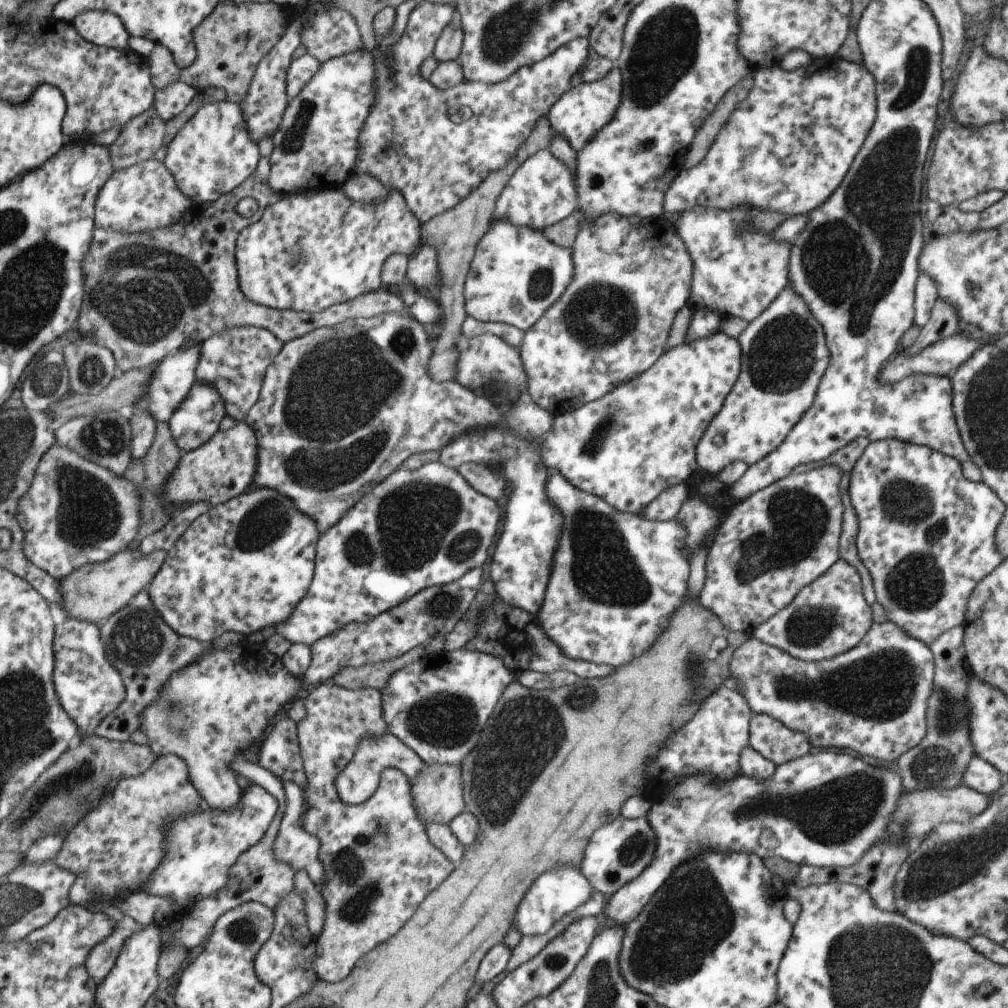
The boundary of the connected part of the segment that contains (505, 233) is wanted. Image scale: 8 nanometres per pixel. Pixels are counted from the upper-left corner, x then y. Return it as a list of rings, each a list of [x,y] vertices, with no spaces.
[[[494,219],[477,244],[472,267],[465,280],[465,309],[482,322],[514,325],[526,331],[563,295],[574,276],[572,249],[552,242],[541,230],[514,224],[510,219]]]

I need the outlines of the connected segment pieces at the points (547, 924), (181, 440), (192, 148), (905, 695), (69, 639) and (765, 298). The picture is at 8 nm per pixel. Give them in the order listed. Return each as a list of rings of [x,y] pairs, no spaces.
[[[556,867],[552,872],[545,872],[532,883],[526,895],[520,901],[520,908],[514,915],[512,925],[524,935],[543,935],[551,930],[555,920],[575,911],[592,894],[592,885],[576,867]]]
[[[195,381],[190,394],[167,423],[178,448],[188,452],[207,443],[218,431],[218,425],[226,415],[225,402],[217,388],[204,381]]]
[[[225,100],[200,108],[198,114],[167,145],[163,163],[194,204],[207,204],[240,186],[256,170],[260,159],[258,145],[247,131],[242,109],[239,104]]]
[[[886,620],[883,623],[872,623],[870,630],[860,642],[848,652],[843,652],[838,656],[826,659],[823,661],[803,661],[802,659],[792,658],[790,654],[760,642],[756,637],[748,638],[742,646],[739,646],[733,654],[729,664],[730,678],[736,682],[736,690],[744,695],[749,707],[754,715],[764,713],[781,723],[784,723],[788,728],[795,731],[800,731],[806,734],[810,746],[816,748],[848,748],[856,750],[859,756],[870,756],[876,758],[880,762],[894,762],[899,759],[908,749],[914,748],[924,738],[927,729],[927,700],[932,694],[935,677],[935,662],[932,651],[928,648],[925,642],[912,638],[904,629],[901,629],[896,623],[891,620]]]
[[[60,617],[56,627],[55,689],[63,707],[85,735],[94,734],[102,720],[126,698],[122,674],[110,661],[99,626],[88,621]]]
[[[696,207],[680,213],[680,218],[676,223],[673,223],[676,230],[676,235],[680,235],[680,238],[684,241],[688,252],[690,253],[693,262],[693,273],[691,282],[691,293],[688,297],[688,305],[693,309],[709,308],[717,310],[721,314],[721,318],[738,317],[748,322],[753,321],[761,312],[764,312],[765,308],[770,306],[770,303],[786,288],[789,284],[788,280],[788,261],[790,260],[791,243],[786,241],[778,241],[776,238],[772,238],[772,235],[764,233],[756,233],[749,226],[749,216],[752,212],[751,207],[737,207],[734,211],[721,211],[710,207]]]

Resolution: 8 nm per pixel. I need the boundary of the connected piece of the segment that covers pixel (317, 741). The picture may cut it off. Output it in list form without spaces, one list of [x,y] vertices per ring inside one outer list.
[[[329,682],[316,687],[307,698],[304,700],[306,709],[306,718],[297,723],[297,733],[299,738],[300,756],[303,760],[303,767],[305,770],[305,775],[307,776],[307,785],[303,788],[303,797],[307,807],[301,814],[300,820],[302,828],[308,834],[316,836],[320,841],[320,848],[318,853],[318,859],[322,863],[324,869],[324,882],[321,888],[321,895],[323,896],[325,902],[325,917],[323,931],[320,936],[316,938],[316,948],[315,957],[313,962],[314,972],[317,974],[318,979],[322,979],[326,982],[338,982],[338,980],[344,980],[350,970],[354,968],[354,964],[370,952],[376,945],[383,943],[390,939],[390,936],[394,936],[400,926],[404,926],[407,923],[408,918],[410,918],[416,909],[420,906],[420,903],[428,896],[429,892],[436,890],[451,875],[451,872],[455,869],[455,865],[452,861],[446,858],[446,855],[436,848],[432,841],[428,838],[427,830],[424,824],[422,824],[415,813],[415,808],[413,807],[413,796],[412,796],[412,786],[410,784],[410,779],[403,772],[400,772],[397,768],[386,767],[377,777],[378,783],[376,785],[375,791],[372,793],[368,800],[361,802],[357,805],[346,804],[340,797],[335,785],[336,777],[347,767],[347,764],[352,760],[354,751],[359,746],[359,740],[362,737],[370,735],[376,738],[382,733],[388,733],[386,723],[384,722],[382,703],[381,703],[381,692],[378,689],[373,689],[370,687],[362,688],[352,688],[347,689],[346,687],[341,687],[340,685],[332,685]]]

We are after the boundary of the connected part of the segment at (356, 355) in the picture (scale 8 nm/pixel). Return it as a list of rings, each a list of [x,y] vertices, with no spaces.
[[[406,306],[402,315],[384,313],[369,319],[345,320],[337,325],[319,328],[302,337],[283,343],[280,352],[267,368],[266,378],[263,380],[262,394],[260,394],[258,402],[247,412],[246,416],[246,422],[258,434],[259,463],[250,490],[269,489],[289,498],[293,502],[295,510],[309,516],[316,523],[320,534],[322,534],[331,526],[334,526],[374,486],[379,485],[385,478],[398,470],[403,462],[413,454],[426,451],[440,452],[441,448],[449,445],[467,431],[488,431],[489,429],[499,428],[501,431],[511,433],[519,439],[536,439],[544,436],[552,428],[554,416],[533,403],[526,392],[519,398],[517,405],[511,411],[502,412],[497,409],[497,406],[490,399],[473,393],[456,381],[441,383],[433,381],[427,371],[427,364],[432,356],[433,346],[434,338],[428,334],[427,327],[411,316],[409,308]]]

